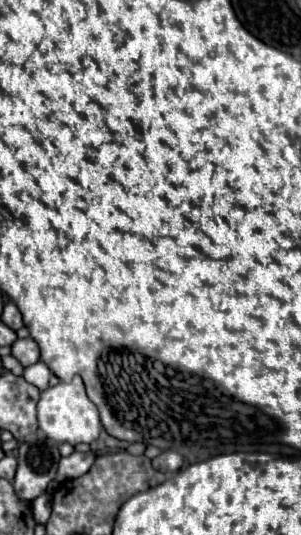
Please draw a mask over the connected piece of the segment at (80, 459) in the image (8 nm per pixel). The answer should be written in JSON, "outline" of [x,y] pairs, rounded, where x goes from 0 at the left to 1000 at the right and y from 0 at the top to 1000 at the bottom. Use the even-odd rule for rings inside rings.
{"outline":[[[239,845],[233,852],[219,856],[199,856],[199,867],[193,867],[193,890],[186,897],[193,901],[213,901],[213,897],[239,897],[239,893],[259,893],[272,886],[286,886],[299,879],[299,867],[312,864],[312,845]]]}

